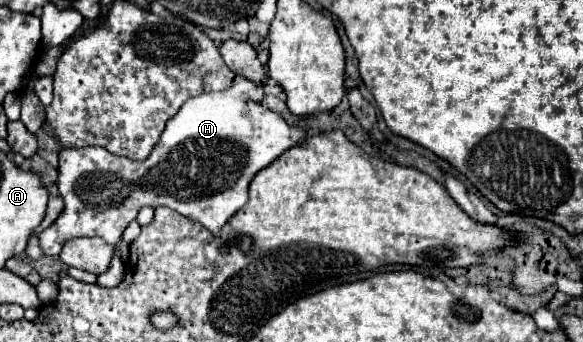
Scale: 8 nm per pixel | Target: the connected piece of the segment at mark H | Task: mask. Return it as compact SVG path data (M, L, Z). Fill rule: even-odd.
M230 89L220 93L202 93L192 97L182 105L182 109L168 121L162 137L152 149L146 161L132 161L126 157L116 157L102 147L80 147L62 149L58 159L58 191L64 197L64 211L60 217L40 233L40 247L44 255L60 255L66 241L74 237L102 237L117 249L122 231L132 223L142 207L166 205L192 221L202 223L212 233L220 233L220 227L248 201L248 185L252 177L268 167L280 153L288 147L298 145L306 139L306 131L300 127L290 127L278 113L266 109L262 103L250 101L242 93L232 93Z

